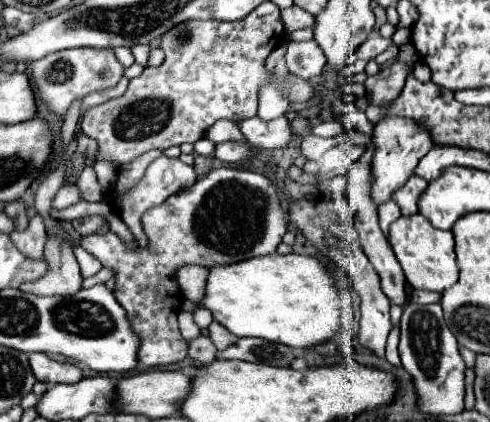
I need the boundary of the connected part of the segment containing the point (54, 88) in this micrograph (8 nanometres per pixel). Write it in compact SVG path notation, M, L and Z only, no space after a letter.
M72 48L72 50L60 50L54 54L48 54L36 62L30 62L28 76L32 80L32 88L36 96L56 112L66 114L70 102L74 98L86 96L90 92L110 88L114 86L124 74L124 66L118 62L112 50L98 50L98 48Z

